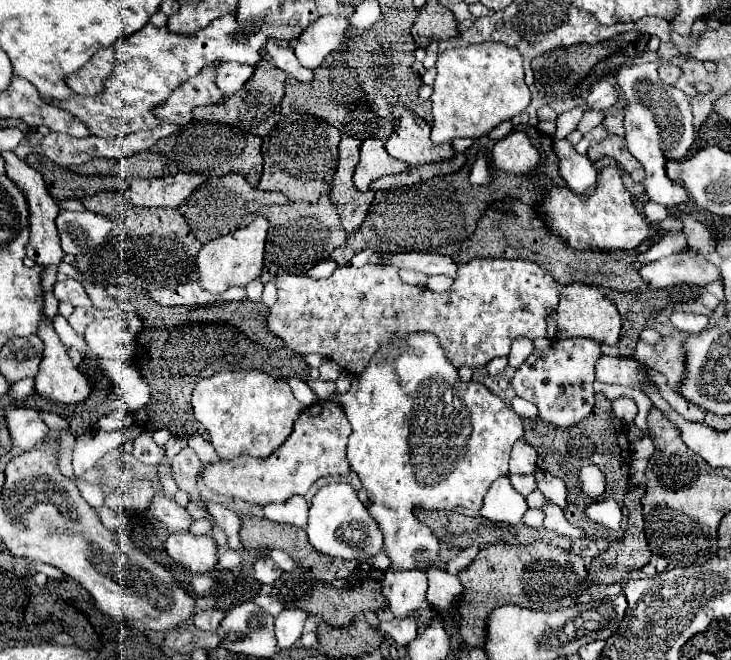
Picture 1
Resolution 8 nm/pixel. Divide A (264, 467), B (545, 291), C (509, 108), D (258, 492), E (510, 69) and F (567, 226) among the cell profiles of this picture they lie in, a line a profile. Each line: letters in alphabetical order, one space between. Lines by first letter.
A D
B
C E
F

